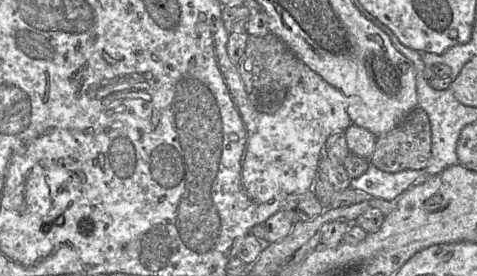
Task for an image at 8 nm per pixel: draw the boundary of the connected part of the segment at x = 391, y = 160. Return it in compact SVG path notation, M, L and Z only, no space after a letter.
M416 107L396 127L376 137L374 153L369 159L369 163L389 173L403 170L424 171L430 157L431 128L429 118L422 108Z

